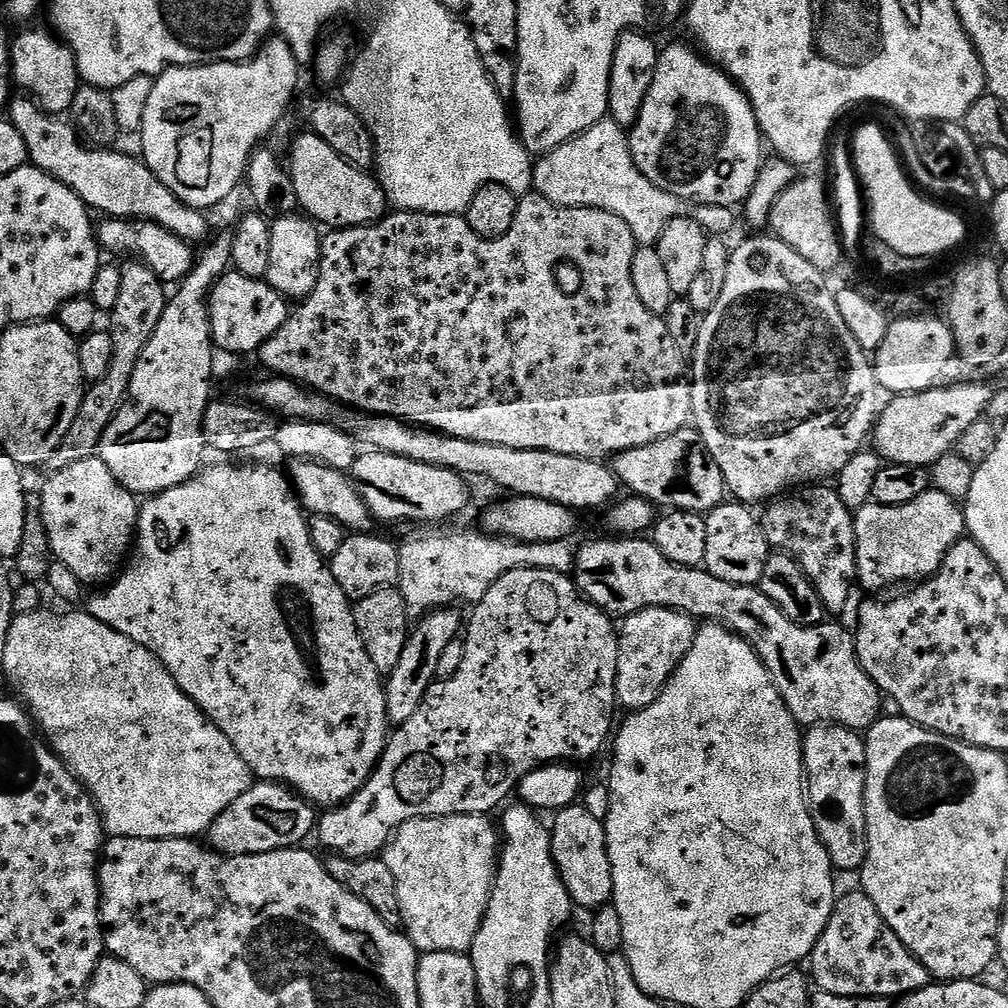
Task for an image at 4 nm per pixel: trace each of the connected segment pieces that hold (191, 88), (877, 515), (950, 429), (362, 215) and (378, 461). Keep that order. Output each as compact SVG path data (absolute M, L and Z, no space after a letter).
M272 38L250 60L242 60L234 64L198 64L195 68L170 68L166 72L161 72L155 77L150 90L150 98L146 102L146 110L142 110L138 139L140 139L140 148L144 151L142 153L144 163L183 204L188 204L192 208L209 210L208 208L214 207L215 204L222 203L239 184L241 187L245 179L245 172L248 171L248 164L251 162L252 153L267 141L264 139L275 130L276 123L284 116L284 111L291 104L293 107L298 96L296 87L300 84L300 71L302 71L302 65L297 60L291 45L283 38Z
M929 490L914 502L902 506L886 506L869 502L855 509L856 578L859 587L869 588L869 593L880 594L891 584L923 582L935 575L944 565L949 550L965 535L964 509L946 494Z
M952 384L949 388L944 387L927 388L925 392L896 394L889 399L892 400L889 404L887 401L883 405L874 425L874 448L888 464L909 464L919 468L935 464L938 458L953 451L958 438L962 438L962 434L966 434L966 430L970 430L970 426L974 426L974 422L981 420L987 413L988 403L994 393L993 386L988 384Z
M304 130L292 144L290 173L299 207L325 229L357 228L363 224L374 224L384 219L389 211L388 196L379 179L373 173L371 176L364 168L354 167L311 130Z
M365 451L354 462L350 476L377 521L417 520L432 524L458 515L468 504L469 481L465 477L448 468L426 466L394 454Z

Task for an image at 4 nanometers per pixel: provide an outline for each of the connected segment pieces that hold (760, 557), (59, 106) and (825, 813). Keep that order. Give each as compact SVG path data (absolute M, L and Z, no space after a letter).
M725 502L706 516L706 558L703 567L714 578L731 584L759 585L770 555L770 545L757 513L739 502Z
M24 32L11 41L10 72L45 112L68 114L72 112L76 92L82 87L82 77L71 48L59 36L48 32Z
M818 724L803 733L808 810L832 860L833 869L859 873L868 853L864 813L866 750L859 731L838 724Z

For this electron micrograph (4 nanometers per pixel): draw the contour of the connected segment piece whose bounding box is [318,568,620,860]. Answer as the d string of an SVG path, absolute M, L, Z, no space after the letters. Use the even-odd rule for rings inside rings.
M519 568L510 570L510 574L502 574L502 578L498 578L498 582L494 582L494 586L490 586L490 590L486 590L483 598L476 601L471 612L472 617L469 620L467 617L466 631L462 636L464 657L462 666L458 666L458 674L454 674L448 680L437 679L436 683L430 686L430 690L426 690L426 698L422 698L422 706L418 706L415 714L389 735L388 745L384 747L380 762L373 770L371 778L362 786L362 790L355 792L347 804L327 809L319 817L318 836L320 832L320 840L329 848L327 850L329 853L355 860L367 860L383 853L397 828L402 827L406 822L417 820L419 816L492 814L496 807L499 809L505 803L503 800L511 792L513 795L519 789L522 778L526 778L526 774L530 774L535 768L539 768L542 764L588 760L591 756L599 754L600 747L604 743L606 743L605 745L609 743L614 732L612 715L618 712L616 675L620 657L620 638L613 617L597 608L591 600L584 599L580 594L580 589L565 573L538 570L537 568Z

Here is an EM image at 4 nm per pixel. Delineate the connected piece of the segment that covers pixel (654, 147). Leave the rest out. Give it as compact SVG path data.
M672 44L660 52L654 82L646 94L640 117L628 132L628 145L638 170L642 170L654 186L693 204L710 204L714 208L740 206L752 193L766 144L747 94L723 70L688 44Z

